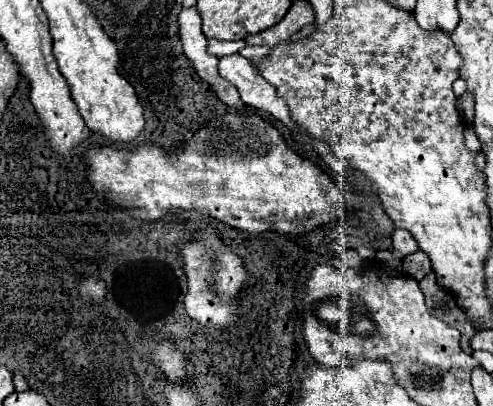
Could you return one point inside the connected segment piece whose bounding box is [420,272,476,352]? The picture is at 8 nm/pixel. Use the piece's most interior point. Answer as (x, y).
(441, 303)

